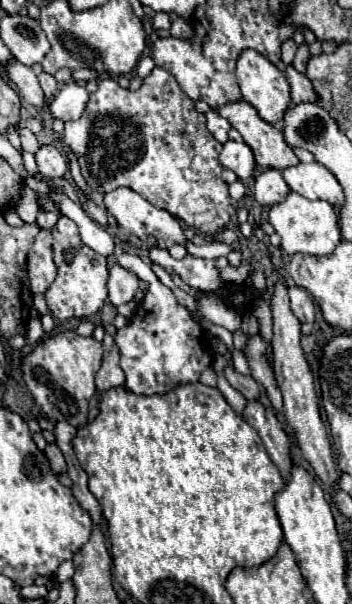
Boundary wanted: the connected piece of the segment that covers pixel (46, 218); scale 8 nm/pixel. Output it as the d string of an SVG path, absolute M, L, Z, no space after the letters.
M41 210L37 216L36 223L40 228L54 228L57 223L59 215L56 212Z

